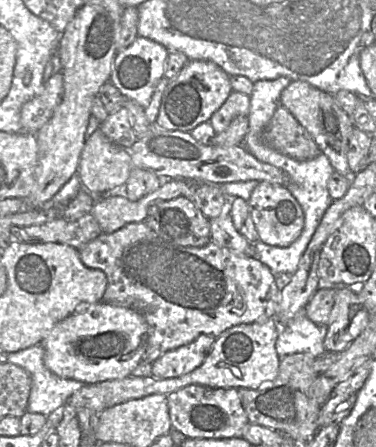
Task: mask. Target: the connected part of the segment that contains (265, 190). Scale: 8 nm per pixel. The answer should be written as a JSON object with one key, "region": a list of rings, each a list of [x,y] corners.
{"region":[[[261,181],[248,200],[249,213],[258,233],[258,240],[267,245],[287,247],[301,234],[304,214],[299,202],[285,186]]]}

